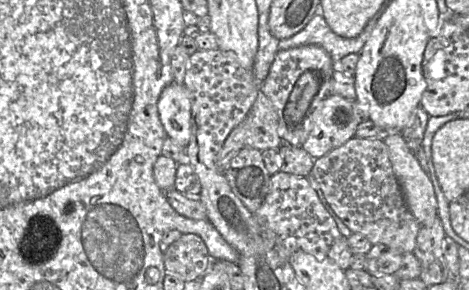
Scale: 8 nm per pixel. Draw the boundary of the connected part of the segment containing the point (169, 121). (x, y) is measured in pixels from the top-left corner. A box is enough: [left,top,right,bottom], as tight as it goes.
[157,84,191,148]

